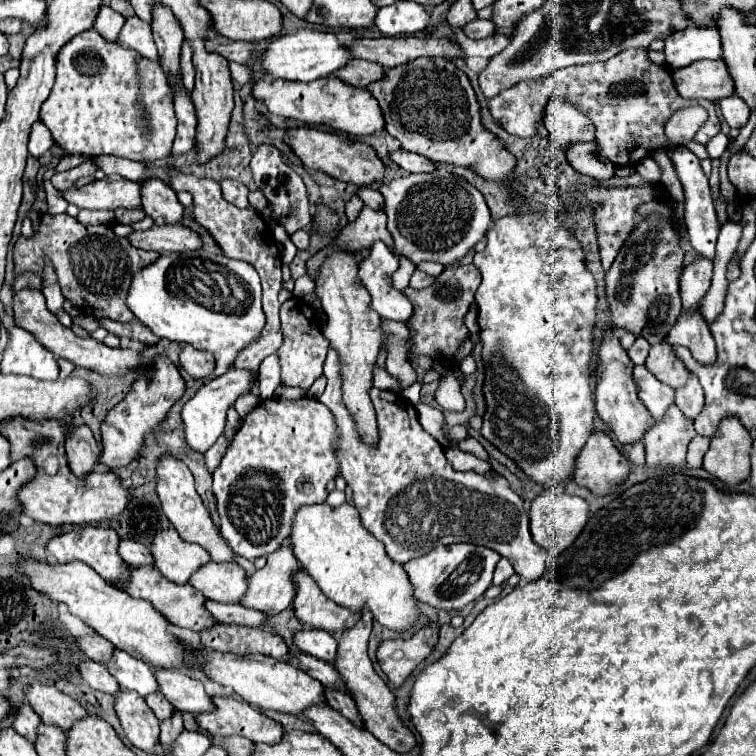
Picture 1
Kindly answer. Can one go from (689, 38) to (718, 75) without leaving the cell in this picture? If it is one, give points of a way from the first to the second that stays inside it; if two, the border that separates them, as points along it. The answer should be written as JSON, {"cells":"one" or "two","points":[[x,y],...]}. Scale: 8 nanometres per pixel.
{"cells":"two","points":[[671,70],[676,70],[676,68],[683,68],[688,64],[692,64],[692,62],[696,62],[696,60],[717,60],[722,57]]}

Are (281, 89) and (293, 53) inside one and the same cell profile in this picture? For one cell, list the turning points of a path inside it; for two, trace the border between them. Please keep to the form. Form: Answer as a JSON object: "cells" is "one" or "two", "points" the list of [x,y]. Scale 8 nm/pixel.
{"cells":"two","points":[[266,78],[274,80],[291,80],[292,82],[312,82],[312,80],[317,80],[320,78],[325,78],[326,76],[334,75]]}

